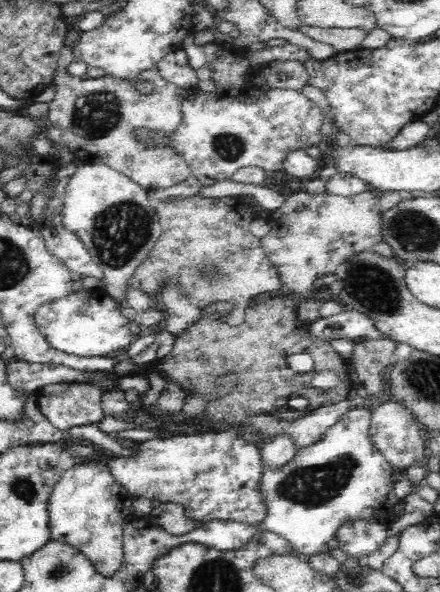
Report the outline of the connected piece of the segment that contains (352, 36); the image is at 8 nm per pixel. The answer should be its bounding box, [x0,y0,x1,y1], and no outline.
[295,23,368,53]

